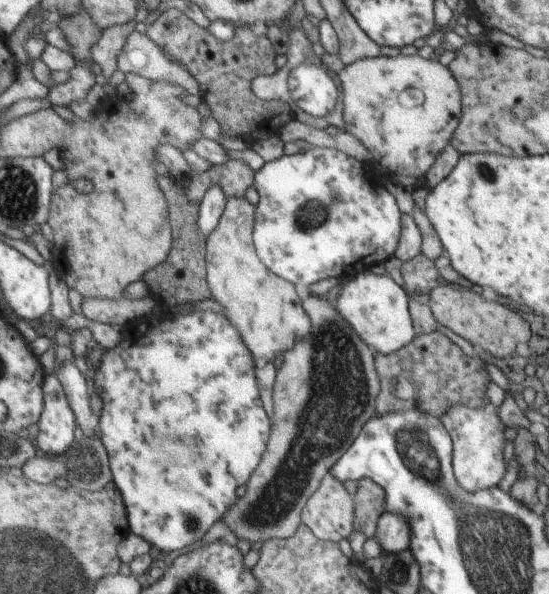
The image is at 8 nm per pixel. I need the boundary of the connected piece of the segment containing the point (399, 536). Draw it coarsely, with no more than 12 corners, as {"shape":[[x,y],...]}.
{"shape":[[382,513],[372,538],[380,551],[409,547],[410,529],[402,516]]}

